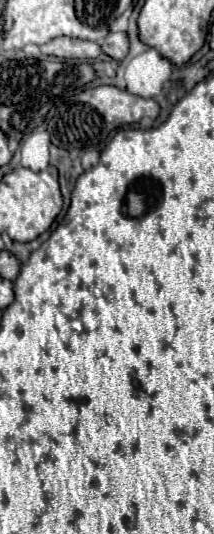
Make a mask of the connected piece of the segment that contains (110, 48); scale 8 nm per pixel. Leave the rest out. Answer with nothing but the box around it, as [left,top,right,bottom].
[101,33,129,63]

